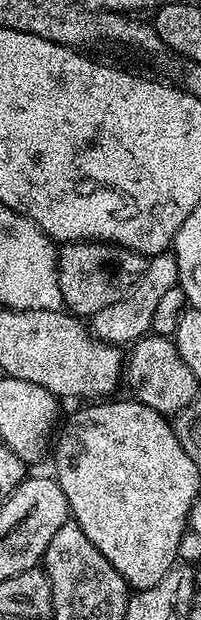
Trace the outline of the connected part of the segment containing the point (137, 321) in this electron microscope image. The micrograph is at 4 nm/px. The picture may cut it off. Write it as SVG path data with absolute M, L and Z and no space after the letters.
M171 253L153 255L145 262L142 277L122 297L122 301L114 301L114 305L106 305L106 309L98 309L90 317L90 330L97 339L109 345L131 345L138 339L143 339L152 329L154 308L160 298L169 289L174 289L180 282L178 261Z

